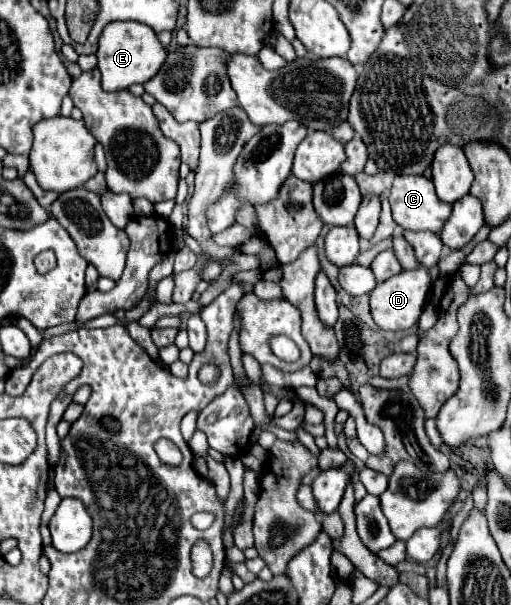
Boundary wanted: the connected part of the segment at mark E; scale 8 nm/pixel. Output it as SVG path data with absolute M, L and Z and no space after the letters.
M111 22L109 26L105 26L99 38L97 58L99 58L97 66L103 76L103 88L107 92L115 92L151 80L163 66L167 58L167 48L159 42L155 30L141 22Z

